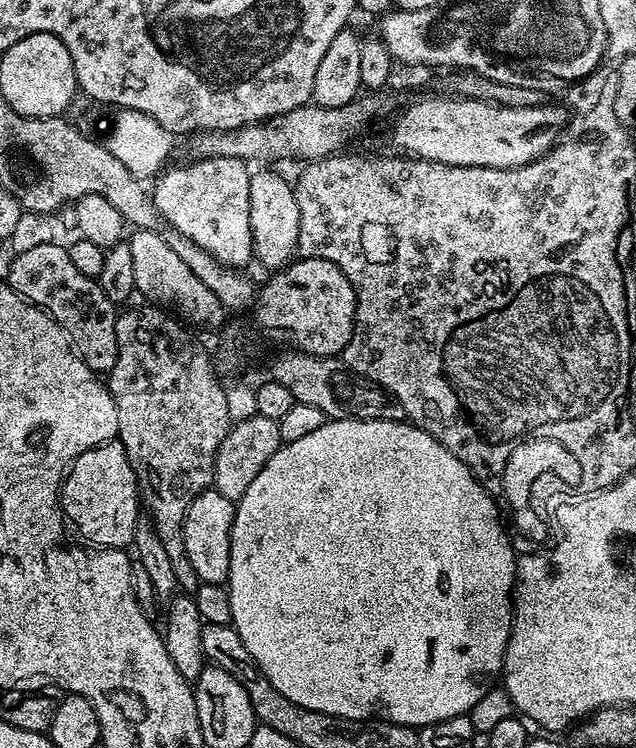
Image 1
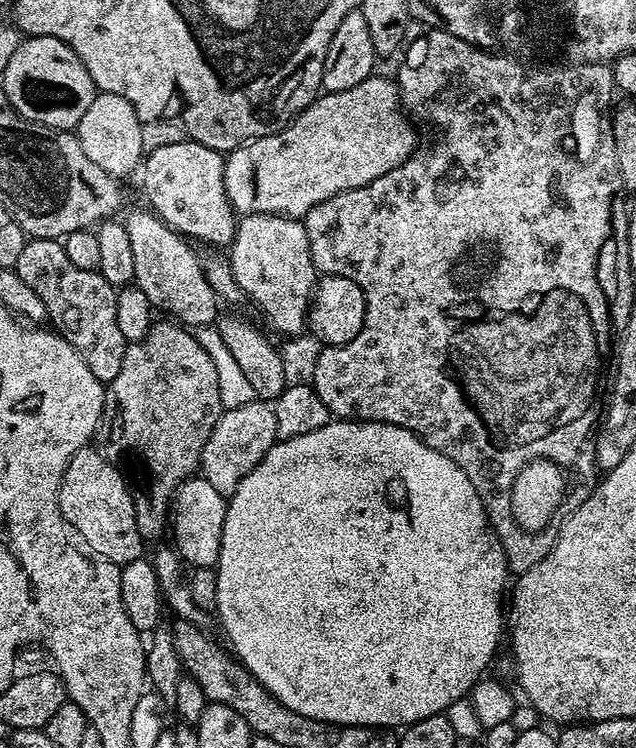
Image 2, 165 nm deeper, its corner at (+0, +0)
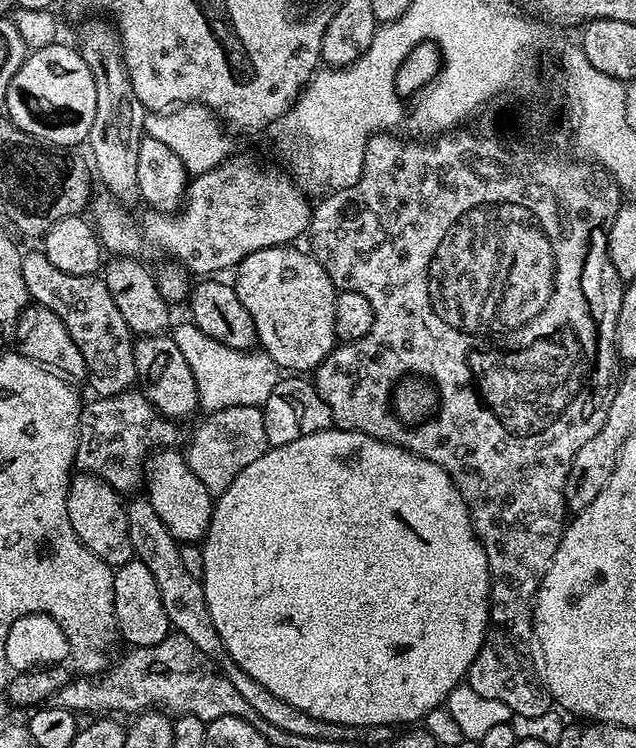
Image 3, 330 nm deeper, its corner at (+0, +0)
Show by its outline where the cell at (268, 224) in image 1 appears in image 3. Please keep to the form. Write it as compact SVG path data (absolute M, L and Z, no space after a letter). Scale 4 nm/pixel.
M296 246L258 250L246 256L234 269L236 275L234 287L242 306L246 306L250 318L254 318L259 347L268 353L268 357L276 363L277 368L292 374L311 373L338 344L338 339L336 340L338 289L326 274L326 270L322 270L315 256L304 252L299 252Z

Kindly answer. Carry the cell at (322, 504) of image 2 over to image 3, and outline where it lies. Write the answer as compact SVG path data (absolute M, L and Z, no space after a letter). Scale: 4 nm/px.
M335 426L327 428L324 432L315 432L309 436L298 438L289 444L278 444L269 447L258 462L250 462L234 482L221 496L215 497L212 506L212 521L208 527L208 534L202 541L202 555L204 557L204 597L206 606L210 610L210 618L214 622L214 630L222 638L224 648L228 652L229 658L235 662L254 682L262 682L270 694L278 694L282 702L290 702L298 710L306 710L306 714L313 715L314 718L325 719L326 722L349 724L352 727L366 728L378 726L379 724L388 724L391 726L412 726L417 722L423 721L425 716L430 714L435 708L441 707L447 701L447 698L455 688L467 677L470 666L478 654L478 650L484 641L484 632L488 629L488 585L490 577L488 575L488 559L486 558L486 549L480 545L480 539L472 529L472 518L468 514L468 507L464 505L462 494L456 488L455 482L434 462L423 460L420 456L415 456L412 452L407 452L405 448L399 448L396 444L387 444L381 440L370 438L361 432L345 432Z

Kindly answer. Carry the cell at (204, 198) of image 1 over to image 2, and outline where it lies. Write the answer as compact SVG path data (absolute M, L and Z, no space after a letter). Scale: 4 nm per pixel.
M181 138L177 144L168 143L159 143L153 152L151 149L142 164L147 207L193 241L231 245L236 237L238 216L226 194L225 157L213 148L202 146L197 140Z

